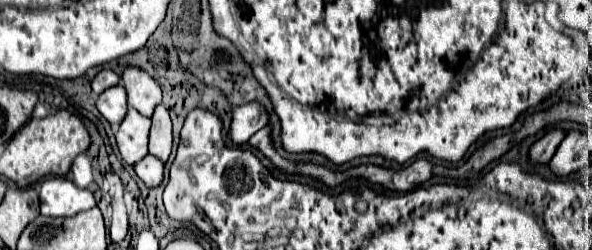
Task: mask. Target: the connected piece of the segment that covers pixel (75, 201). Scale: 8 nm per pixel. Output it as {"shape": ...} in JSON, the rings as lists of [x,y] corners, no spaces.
{"shape":[[[65,177],[45,179],[39,189],[39,199],[41,213],[51,217],[71,217],[79,211],[95,207],[93,193],[77,187],[73,181]]]}

